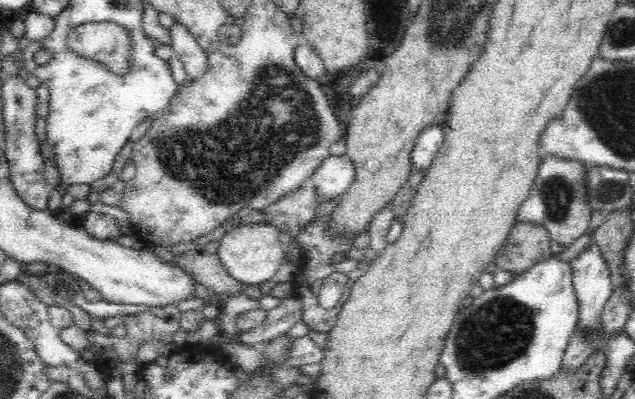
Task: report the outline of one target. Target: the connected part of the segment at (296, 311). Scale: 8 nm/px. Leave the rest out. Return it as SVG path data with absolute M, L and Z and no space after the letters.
M290 296L280 300L279 306L267 313L261 326L242 333L240 341L248 347L261 347L269 340L285 334L292 326L299 324L303 316L303 303L300 298Z

